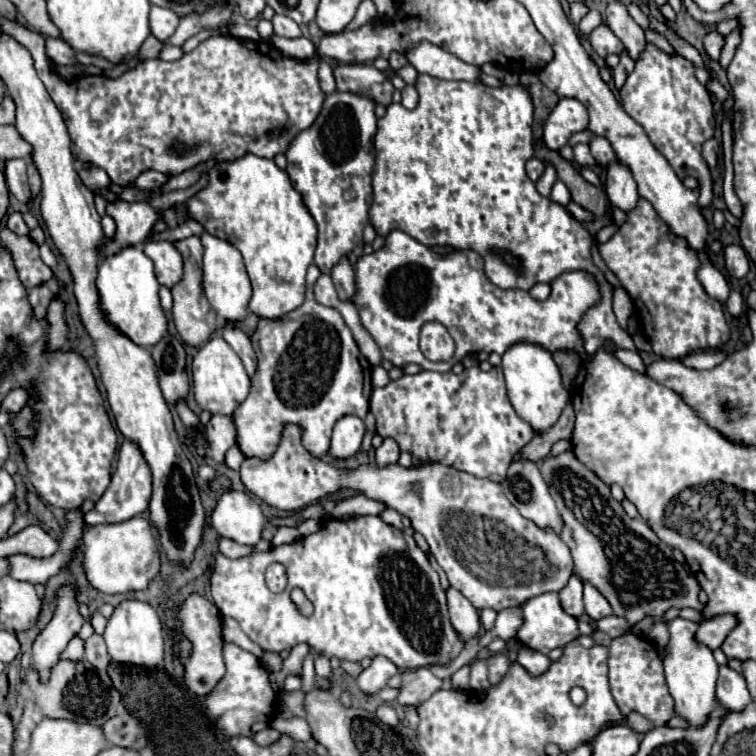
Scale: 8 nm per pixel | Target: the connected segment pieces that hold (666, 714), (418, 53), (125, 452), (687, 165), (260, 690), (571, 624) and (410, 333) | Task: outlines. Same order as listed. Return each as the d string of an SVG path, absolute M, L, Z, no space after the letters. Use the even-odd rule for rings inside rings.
M632 632L614 638L610 644L608 666L610 690L624 716L628 716L630 712L638 712L656 726L666 724L674 716L672 696L668 694L668 686L664 682L662 660L658 658L658 652L650 640L644 640L644 636L636 636Z
M420 42L420 46L412 48L406 58L420 72L442 80L466 80L478 82L478 72L474 66L460 62L456 56L448 54L440 46L432 46L430 42Z
M124 442L118 452L118 466L116 466L116 472L112 474L110 486L96 502L96 506L84 514L84 520L88 526L126 522L134 516L140 516L148 508L150 494L152 494L152 476L148 474L148 464L144 462L144 458L140 458L140 450L136 450L132 442Z
M648 42L636 60L636 68L620 88L620 102L646 130L650 142L670 162L676 176L694 176L698 180L698 206L708 208L712 204L713 182L700 150L702 144L714 136L714 110L708 90L694 76L694 64L680 54L666 54L656 44Z
M224 644L224 662L226 662L226 676L214 688L212 694L206 696L206 714L208 718L222 730L224 736L252 736L250 726L254 722L268 720L276 706L276 694L268 682L268 670L264 670L262 662L242 650L236 644Z
M546 592L546 594L534 596L534 598L526 600L520 608L522 608L522 620L524 622L516 632L516 640L526 648L548 654L554 648L564 648L568 642L572 642L580 636L578 622L574 616L570 616L562 610L560 600L558 600L558 592Z
M394 230L380 250L358 258L352 304L358 308L362 326L370 332L382 350L382 356L394 366L414 362L424 370L448 372L466 354L504 354L518 342L538 344L548 352L576 352L582 360L588 360L592 354L584 350L578 324L600 298L600 286L586 270L564 272L558 276L544 302L532 298L524 290L502 290L486 278L484 258L478 252L456 250L452 256L438 256L406 232ZM432 320L446 326L454 338L456 352L450 362L430 362L418 348L420 330Z

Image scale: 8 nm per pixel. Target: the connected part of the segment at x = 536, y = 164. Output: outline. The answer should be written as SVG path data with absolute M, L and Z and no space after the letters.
M530 158L530 160L526 162L526 172L528 172L528 178L530 178L532 182L536 182L536 180L542 176L542 172L544 172L544 162L538 160L538 158Z

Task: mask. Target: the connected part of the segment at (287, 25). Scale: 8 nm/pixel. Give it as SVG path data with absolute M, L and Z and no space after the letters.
M276 14L272 18L272 24L274 24L274 34L276 36L284 36L284 38L300 38L302 36L300 26L294 20L290 20L288 16Z

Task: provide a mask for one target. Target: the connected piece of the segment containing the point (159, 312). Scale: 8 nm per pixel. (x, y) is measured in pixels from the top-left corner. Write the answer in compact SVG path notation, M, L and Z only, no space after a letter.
M128 246L118 254L108 256L98 268L96 288L100 294L100 310L104 320L134 344L142 348L154 346L166 334L168 320L158 300L160 284L154 274L152 260L138 246Z

